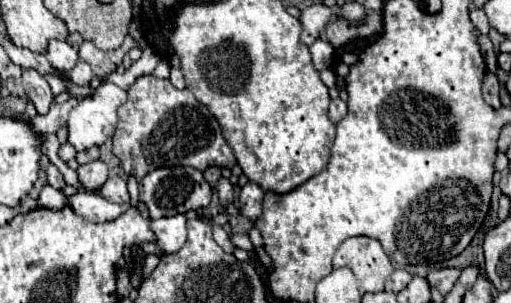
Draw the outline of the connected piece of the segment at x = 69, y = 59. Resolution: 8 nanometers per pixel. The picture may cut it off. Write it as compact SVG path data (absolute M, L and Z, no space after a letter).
M49 41L49 49L45 53L45 57L49 57L49 63L55 69L63 69L63 71L71 71L77 63L77 51L67 43L67 41Z

